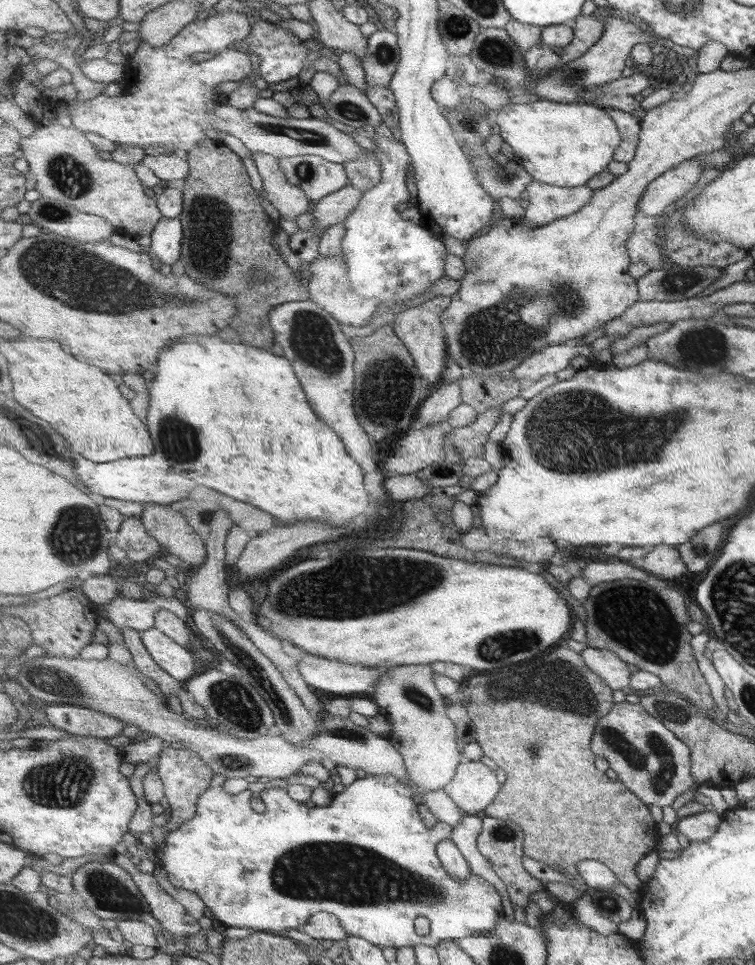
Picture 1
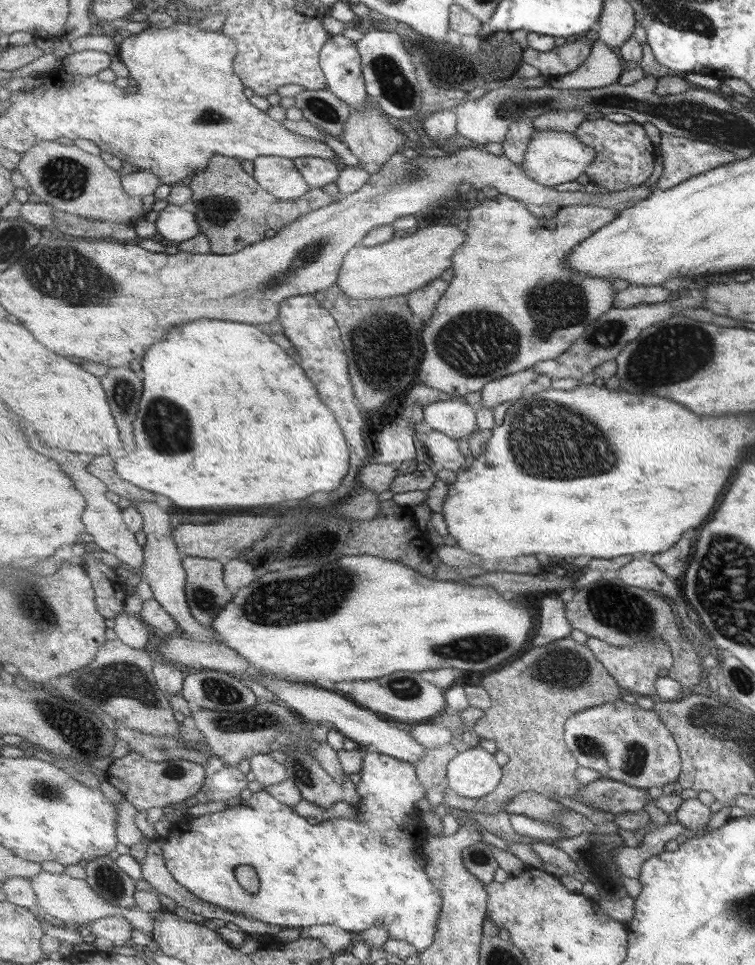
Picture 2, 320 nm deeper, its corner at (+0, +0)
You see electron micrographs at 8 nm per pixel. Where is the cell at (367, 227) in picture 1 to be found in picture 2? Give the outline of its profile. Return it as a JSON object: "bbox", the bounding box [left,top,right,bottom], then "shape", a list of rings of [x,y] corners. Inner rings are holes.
{"bbox":[320,34,369,111],"shape":[[[341,34],[332,35],[323,47],[320,63],[326,73],[328,89],[348,102],[353,110],[364,111],[369,93],[357,42]]]}

